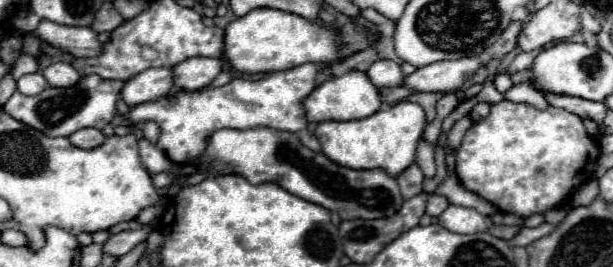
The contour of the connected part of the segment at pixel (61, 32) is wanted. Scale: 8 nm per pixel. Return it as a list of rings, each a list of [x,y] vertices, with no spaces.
[[[40,21],[30,35],[72,53],[74,57],[94,57],[98,51],[102,51],[102,43],[98,43],[96,33],[90,31],[90,27],[66,27],[52,21]]]

